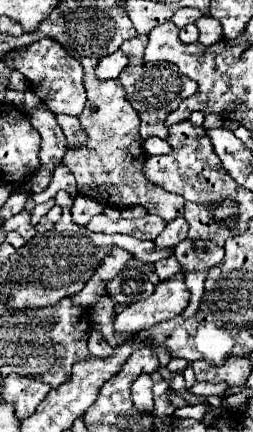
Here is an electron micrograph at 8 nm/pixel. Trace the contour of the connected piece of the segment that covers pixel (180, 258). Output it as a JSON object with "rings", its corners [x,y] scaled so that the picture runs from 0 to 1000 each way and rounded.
{"rings":[[[723,556],[684,579],[684,593],[723,616],[731,634],[731,662],[755,676],[755,694],[739,713],[708,727],[715,736],[763,736],[787,718],[794,690],[802,690],[802,657],[818,644],[818,630],[834,616],[866,611],[881,602],[881,574],[858,565],[826,565],[802,556]]]}

